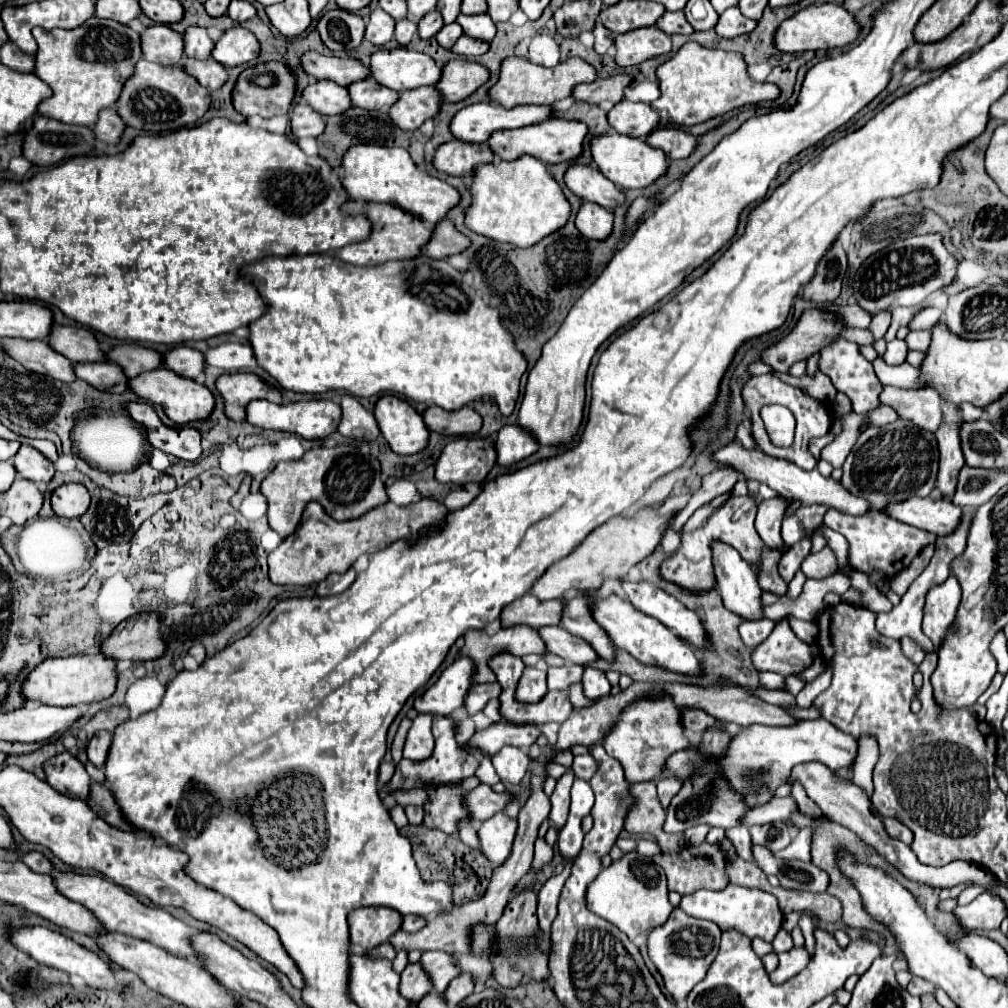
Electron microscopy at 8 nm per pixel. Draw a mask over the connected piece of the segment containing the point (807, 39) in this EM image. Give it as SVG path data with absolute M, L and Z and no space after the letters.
M815 3L807 9L801 9L791 19L785 19L781 23L781 27L775 33L775 45L779 51L785 51L785 53L831 49L831 47L843 47L843 45L853 43L857 39L859 31L861 31L861 25L841 5L837 5L837 3Z

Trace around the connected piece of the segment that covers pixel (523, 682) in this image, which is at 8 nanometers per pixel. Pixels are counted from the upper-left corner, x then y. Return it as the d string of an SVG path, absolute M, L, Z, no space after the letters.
M527 667L523 671L523 677L519 679L517 691L515 691L515 699L521 703L537 703L539 699L543 699L543 695L547 693L547 681L545 681L545 673L533 667Z

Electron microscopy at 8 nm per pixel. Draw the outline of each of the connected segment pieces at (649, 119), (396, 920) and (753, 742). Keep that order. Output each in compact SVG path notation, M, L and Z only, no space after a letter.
M623 99L609 111L611 127L629 137L647 137L661 127L661 117L647 103L633 103Z
M363 907L363 909L355 909L349 915L349 937L353 945L359 945L363 951L369 947L377 947L381 943L385 943L395 931L401 929L403 923L403 915L399 915L399 911L391 909L391 907Z
M825 719L801 721L791 727L751 725L729 743L729 753L723 759L723 775L731 781L735 791L743 793L747 805L757 807L773 799L775 789L787 779L795 765L819 761L827 765L831 771L853 769L857 749L859 745L851 735L839 731Z

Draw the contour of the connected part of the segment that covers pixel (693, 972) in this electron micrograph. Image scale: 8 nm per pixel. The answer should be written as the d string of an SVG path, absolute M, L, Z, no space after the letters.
M673 909L667 923L655 927L649 933L649 941L647 941L649 957L657 965L659 973L665 979L667 991L675 997L677 1003L685 1001L685 997L695 987L695 983L699 983L703 975L707 975L707 967L711 967L719 951L719 937L721 937L721 929L715 923L689 917L681 909Z

